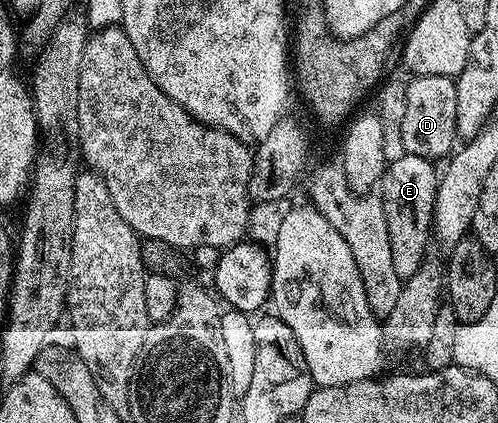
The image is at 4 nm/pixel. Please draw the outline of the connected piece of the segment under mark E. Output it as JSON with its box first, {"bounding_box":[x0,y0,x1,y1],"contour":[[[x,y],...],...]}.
{"bounding_box":[380,153,440,282],"contour":[[[405,153],[400,159],[387,164],[380,182],[384,215],[388,219],[388,239],[392,239],[392,264],[403,282],[420,271],[420,263],[428,255],[426,244],[430,239],[432,241],[434,204],[440,180],[439,170],[434,170],[434,165],[435,162],[429,157]]]}

